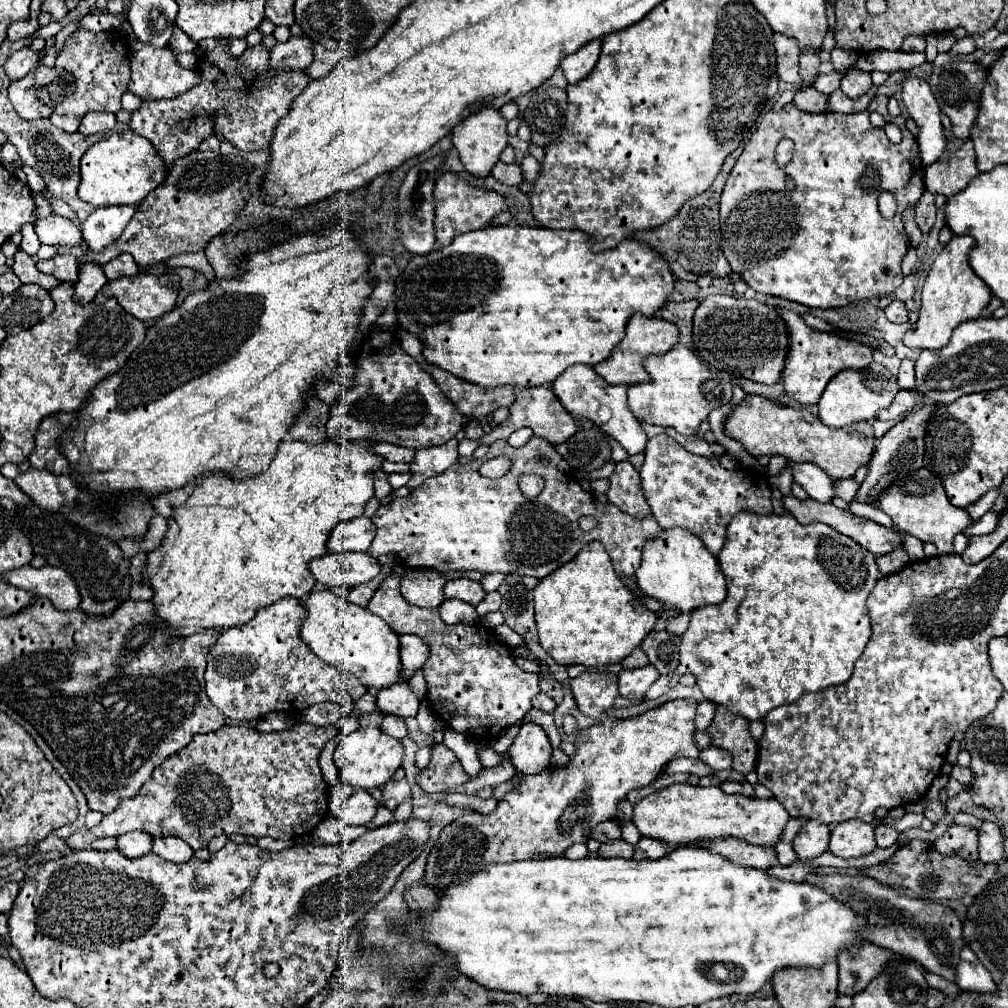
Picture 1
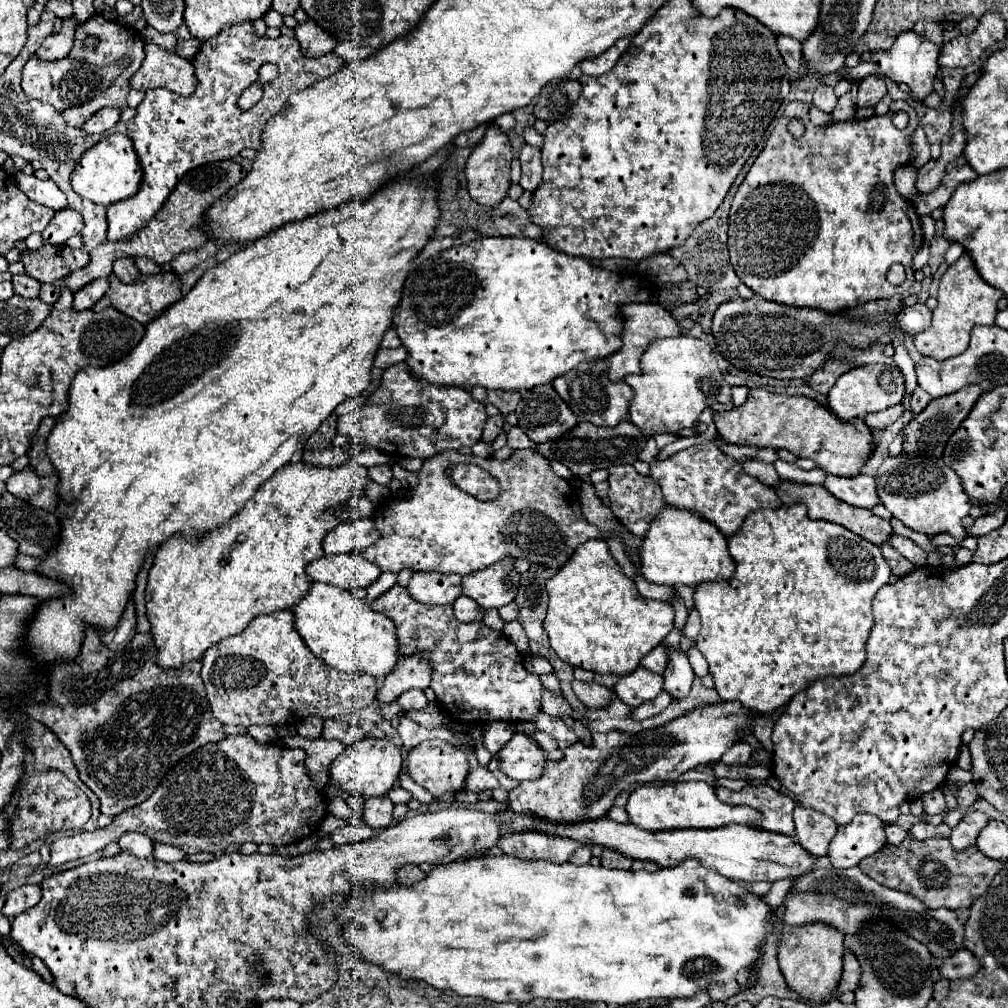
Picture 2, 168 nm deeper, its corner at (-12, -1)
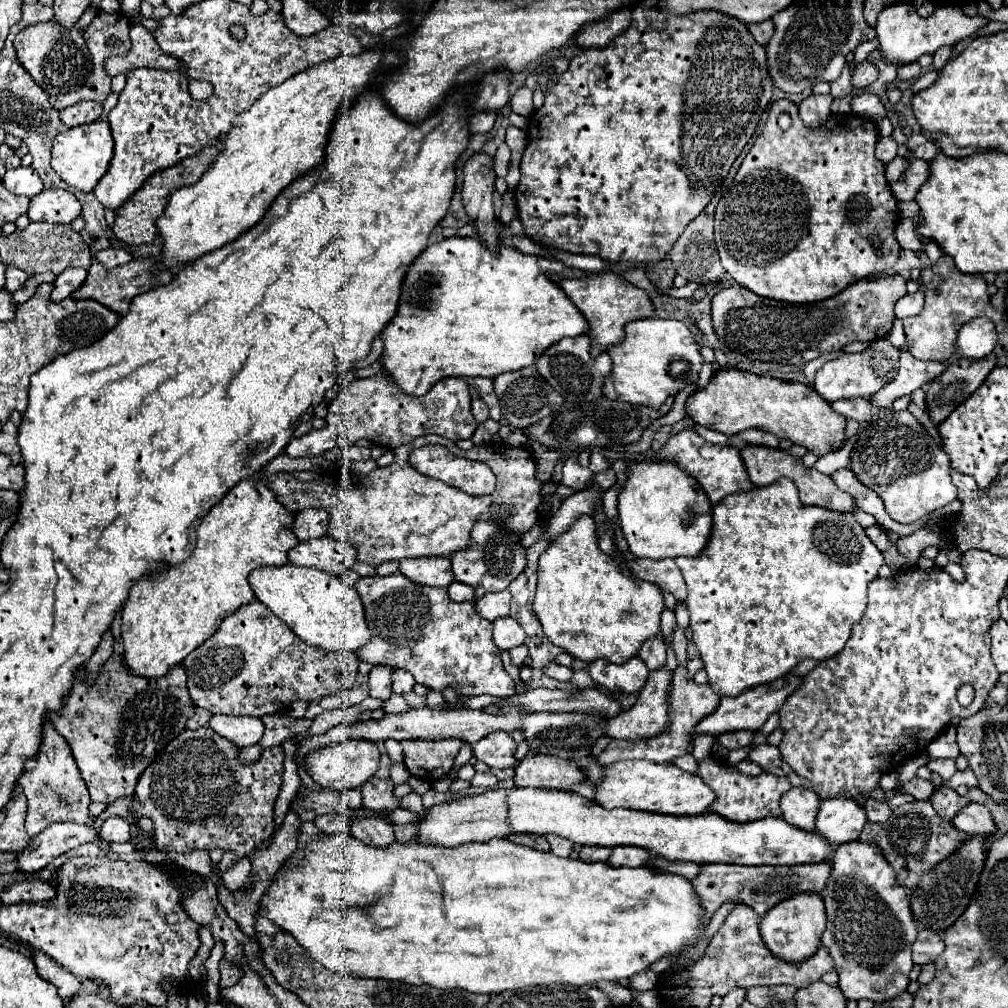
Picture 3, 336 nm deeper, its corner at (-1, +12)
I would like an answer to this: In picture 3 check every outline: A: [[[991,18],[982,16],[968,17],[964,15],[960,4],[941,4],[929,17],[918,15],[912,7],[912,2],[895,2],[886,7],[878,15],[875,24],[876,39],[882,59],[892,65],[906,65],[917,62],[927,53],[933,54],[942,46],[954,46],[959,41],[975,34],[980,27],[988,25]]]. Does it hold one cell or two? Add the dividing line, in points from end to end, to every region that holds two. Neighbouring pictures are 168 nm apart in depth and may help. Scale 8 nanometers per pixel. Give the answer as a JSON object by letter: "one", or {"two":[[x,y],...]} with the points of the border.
{"A":"one"}

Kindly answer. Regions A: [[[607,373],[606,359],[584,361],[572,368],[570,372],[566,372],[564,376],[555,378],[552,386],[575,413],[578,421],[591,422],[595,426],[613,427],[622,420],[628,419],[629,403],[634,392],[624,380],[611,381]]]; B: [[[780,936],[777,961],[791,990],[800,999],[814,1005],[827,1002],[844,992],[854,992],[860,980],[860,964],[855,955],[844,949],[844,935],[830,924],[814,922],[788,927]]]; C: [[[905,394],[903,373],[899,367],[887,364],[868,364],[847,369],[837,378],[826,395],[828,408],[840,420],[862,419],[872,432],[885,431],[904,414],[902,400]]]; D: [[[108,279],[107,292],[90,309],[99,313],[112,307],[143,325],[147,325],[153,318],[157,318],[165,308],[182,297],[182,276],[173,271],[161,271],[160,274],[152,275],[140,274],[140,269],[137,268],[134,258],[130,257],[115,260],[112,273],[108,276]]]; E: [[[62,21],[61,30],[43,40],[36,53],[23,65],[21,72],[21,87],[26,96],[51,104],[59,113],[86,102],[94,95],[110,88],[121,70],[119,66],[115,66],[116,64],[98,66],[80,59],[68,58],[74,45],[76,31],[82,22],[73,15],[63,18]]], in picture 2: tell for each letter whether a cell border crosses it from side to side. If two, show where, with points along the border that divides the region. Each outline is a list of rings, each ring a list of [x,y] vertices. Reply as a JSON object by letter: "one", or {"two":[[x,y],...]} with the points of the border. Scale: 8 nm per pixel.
{"A":"one","B":{"two":[[845,950],[842,955],[842,971],[835,989],[837,993]]},"C":{"two":[[901,403],[886,407],[881,411],[866,414],[862,419]]},"D":{"two":[[111,273],[114,273],[125,283],[130,282],[140,274]]},"E":{"two":[[35,54],[45,60],[67,57]]}}

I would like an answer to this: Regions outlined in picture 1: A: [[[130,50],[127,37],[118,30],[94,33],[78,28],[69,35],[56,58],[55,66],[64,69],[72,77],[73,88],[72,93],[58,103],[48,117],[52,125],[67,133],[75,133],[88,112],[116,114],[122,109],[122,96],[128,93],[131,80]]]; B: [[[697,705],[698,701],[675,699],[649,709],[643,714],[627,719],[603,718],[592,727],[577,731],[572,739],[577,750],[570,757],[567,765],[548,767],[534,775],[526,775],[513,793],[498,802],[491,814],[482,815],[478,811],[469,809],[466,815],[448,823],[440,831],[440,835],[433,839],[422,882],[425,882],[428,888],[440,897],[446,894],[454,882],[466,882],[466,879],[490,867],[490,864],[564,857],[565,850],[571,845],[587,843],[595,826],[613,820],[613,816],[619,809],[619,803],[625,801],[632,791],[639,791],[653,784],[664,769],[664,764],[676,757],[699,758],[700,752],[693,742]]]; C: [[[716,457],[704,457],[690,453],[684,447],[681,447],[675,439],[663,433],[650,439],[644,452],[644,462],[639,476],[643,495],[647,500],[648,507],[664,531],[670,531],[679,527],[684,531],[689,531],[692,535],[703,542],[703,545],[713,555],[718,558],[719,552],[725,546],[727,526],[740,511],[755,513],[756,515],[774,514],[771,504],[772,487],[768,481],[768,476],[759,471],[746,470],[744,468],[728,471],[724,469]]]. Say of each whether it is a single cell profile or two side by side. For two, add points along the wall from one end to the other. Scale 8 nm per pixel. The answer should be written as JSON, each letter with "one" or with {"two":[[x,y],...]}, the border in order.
{"A":"one","B":"one","C":"one"}

